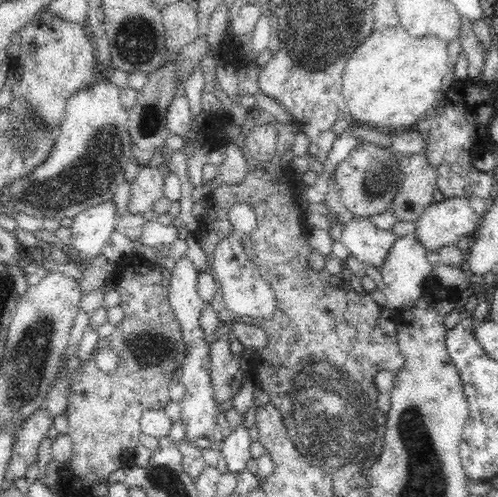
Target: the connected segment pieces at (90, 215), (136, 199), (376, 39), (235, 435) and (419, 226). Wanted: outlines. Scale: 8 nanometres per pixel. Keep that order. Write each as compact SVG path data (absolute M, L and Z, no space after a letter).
M112 200L79 212L73 217L70 226L72 248L79 254L87 254L88 259L100 255L102 248L117 227L115 214L116 203Z
M142 166L134 182L127 205L130 214L148 215L153 210L156 200L162 198L166 171L160 168Z
M402 26L374 28L372 34L366 38L366 42L354 50L354 54L350 56L343 70L341 93L347 104L348 118L354 118L376 130L392 131L413 128L432 108L434 100L438 94L445 91L448 84L450 70L447 45L436 35L415 39L408 36Z
M240 425L223 440L223 445L220 448L221 457L226 461L229 473L232 475L240 475L247 471L246 465L252 458L250 454L251 442L248 428L244 425Z
M452 197L443 198L440 202L430 203L422 214L414 221L415 237L426 250L437 251L446 245L454 245L460 236L469 236L480 226L481 216L478 216L469 205L469 199Z

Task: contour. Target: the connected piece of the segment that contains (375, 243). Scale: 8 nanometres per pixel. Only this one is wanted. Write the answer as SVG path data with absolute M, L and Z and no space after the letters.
M348 214L340 240L348 248L351 256L365 265L370 264L379 269L386 260L396 235L392 231L374 226L369 217L354 217Z

